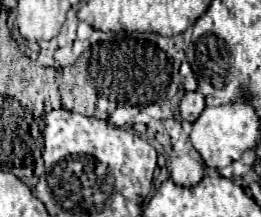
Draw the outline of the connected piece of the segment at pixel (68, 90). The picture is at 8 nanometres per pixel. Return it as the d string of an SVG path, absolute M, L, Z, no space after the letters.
M88 50L82 55L73 65L57 70L56 83L64 109L95 117L99 95L87 71L91 51Z

